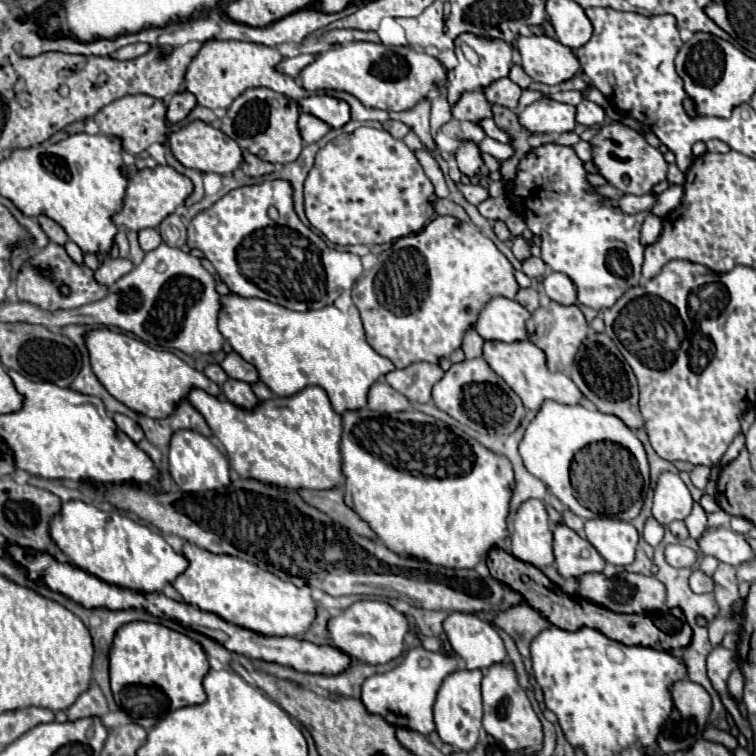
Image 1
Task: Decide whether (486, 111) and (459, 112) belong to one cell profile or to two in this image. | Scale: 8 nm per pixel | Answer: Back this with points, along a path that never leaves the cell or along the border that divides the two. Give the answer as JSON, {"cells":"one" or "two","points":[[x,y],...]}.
{"cells":"one","points":[[463,115]]}

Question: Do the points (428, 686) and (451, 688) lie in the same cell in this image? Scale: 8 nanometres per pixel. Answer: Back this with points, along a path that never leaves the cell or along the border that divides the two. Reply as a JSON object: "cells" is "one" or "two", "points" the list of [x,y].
{"cells":"two","points":[[435,732],[433,704],[435,703],[438,691],[444,679],[448,678],[448,675],[452,675],[452,673],[456,673],[456,671],[461,669]]}

